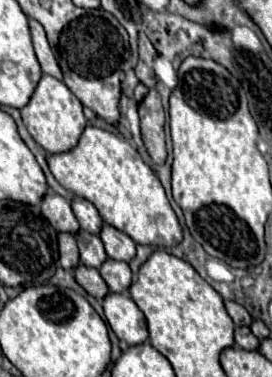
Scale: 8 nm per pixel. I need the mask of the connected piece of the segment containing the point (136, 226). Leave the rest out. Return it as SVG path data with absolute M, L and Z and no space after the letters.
M86 125L74 149L66 153L52 153L46 159L52 175L62 187L78 197L88 199L98 209L104 223L120 229L136 243L168 249L182 241L180 223L156 173L148 163L144 163L138 149L132 147L124 137L94 125Z

